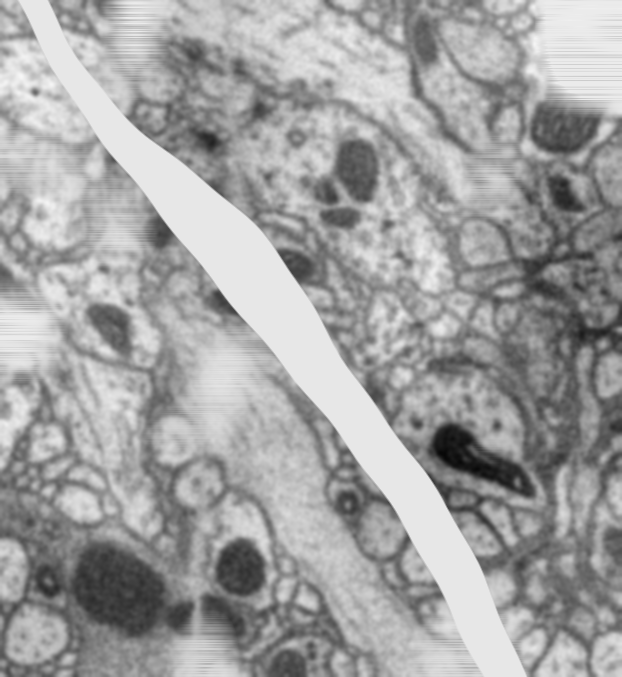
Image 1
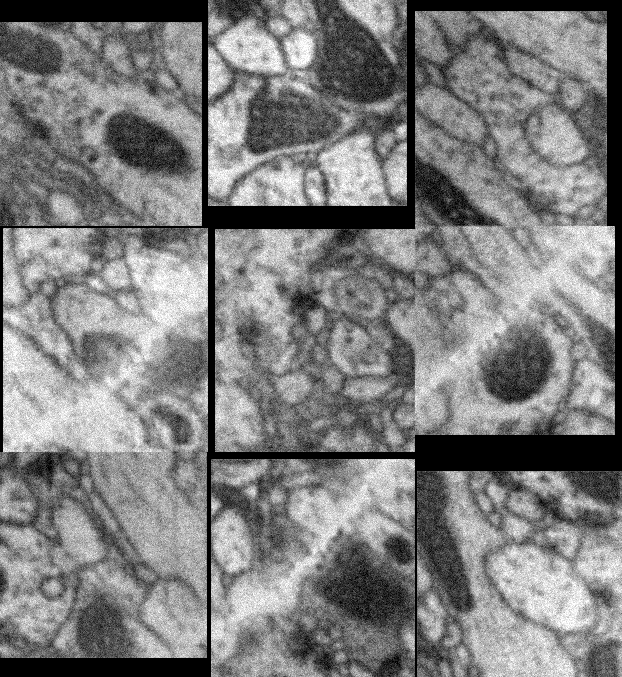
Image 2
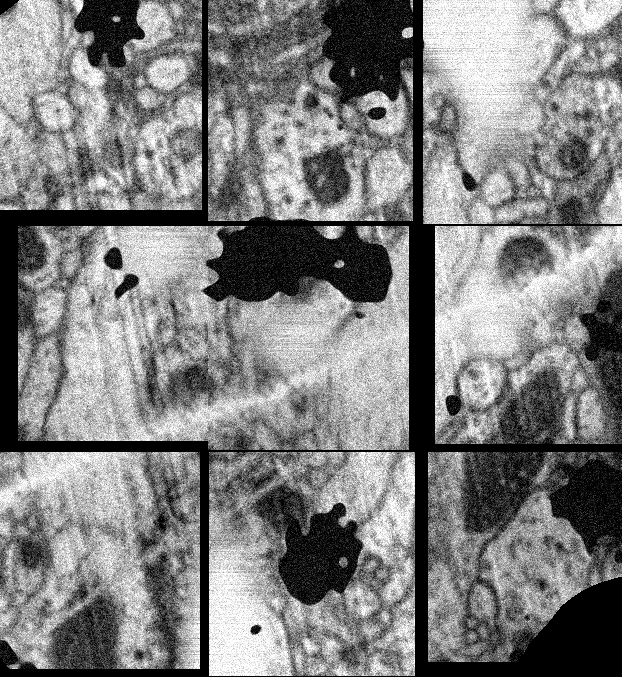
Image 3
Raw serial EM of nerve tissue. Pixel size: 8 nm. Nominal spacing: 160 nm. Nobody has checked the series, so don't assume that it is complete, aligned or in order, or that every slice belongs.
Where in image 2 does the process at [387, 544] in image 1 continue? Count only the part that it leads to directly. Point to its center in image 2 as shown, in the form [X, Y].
[406, 242]

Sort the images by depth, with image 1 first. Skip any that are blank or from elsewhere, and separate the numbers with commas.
1, 3, 2

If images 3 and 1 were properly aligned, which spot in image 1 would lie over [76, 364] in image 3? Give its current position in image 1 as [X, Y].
[442, 109]

